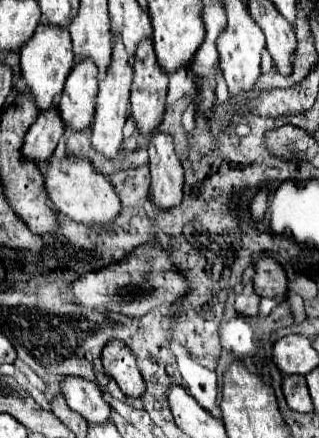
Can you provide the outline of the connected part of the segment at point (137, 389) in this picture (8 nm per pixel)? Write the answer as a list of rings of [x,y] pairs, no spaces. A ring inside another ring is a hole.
[[[114,339],[106,343],[102,351],[102,365],[106,375],[110,375],[128,397],[140,397],[144,393],[146,387],[136,365],[136,357],[124,341]]]

